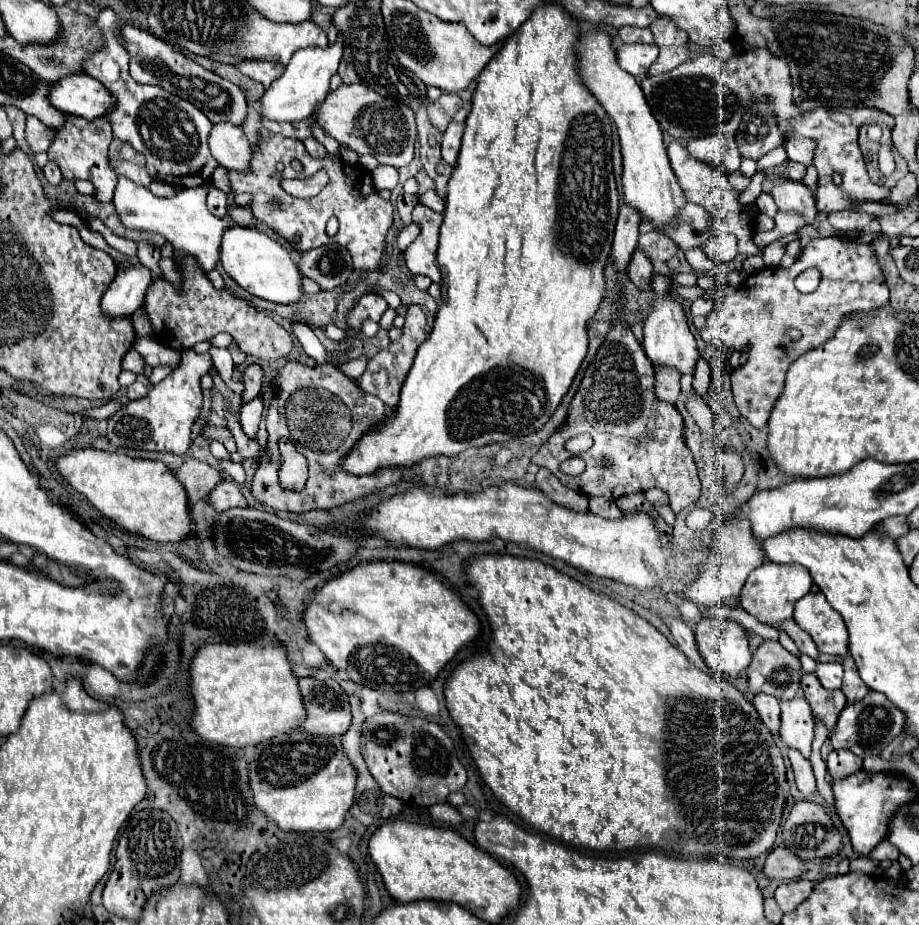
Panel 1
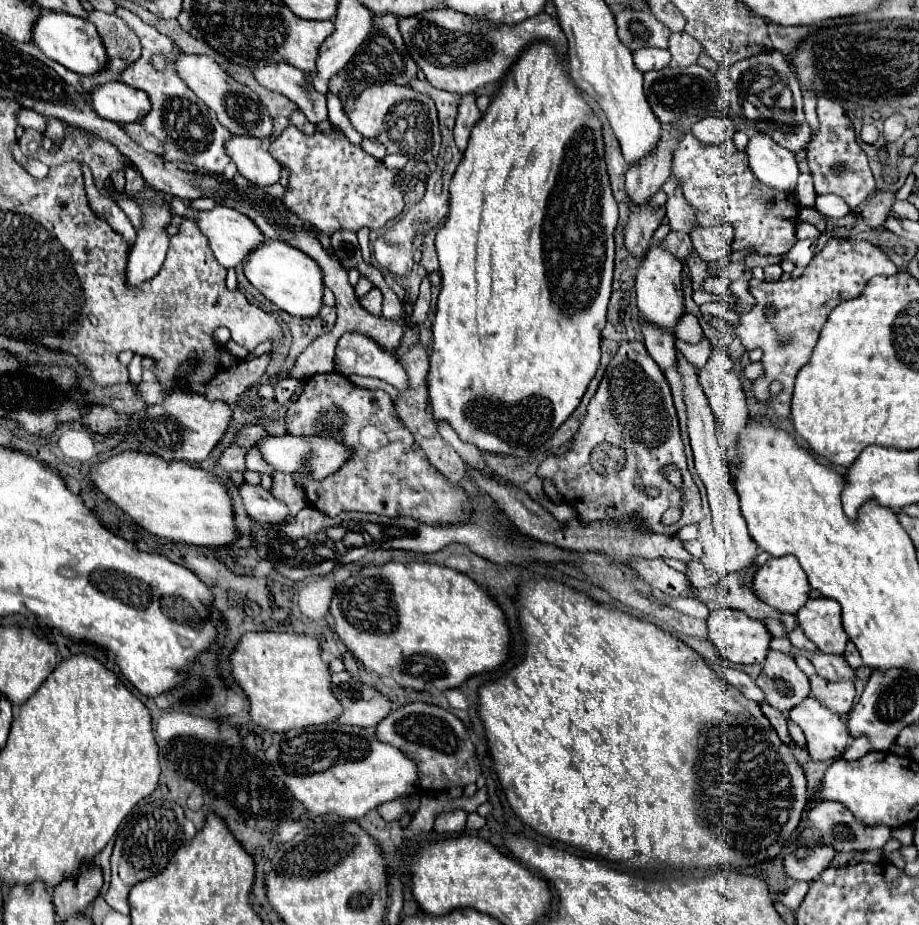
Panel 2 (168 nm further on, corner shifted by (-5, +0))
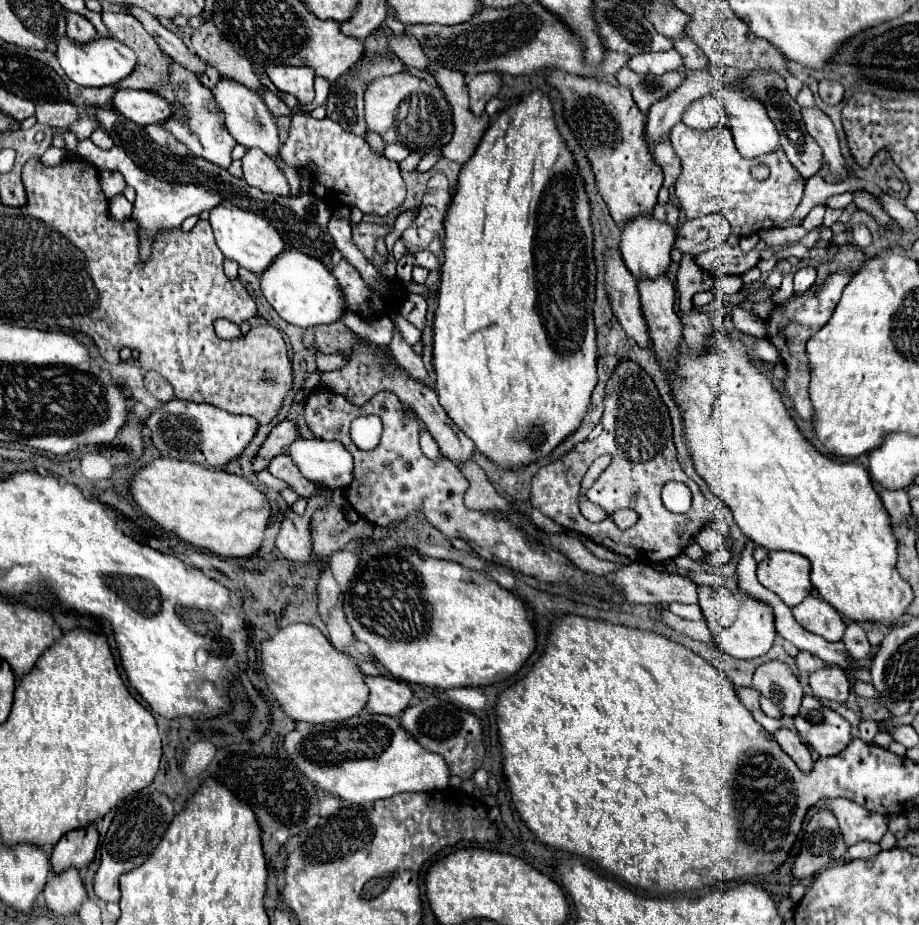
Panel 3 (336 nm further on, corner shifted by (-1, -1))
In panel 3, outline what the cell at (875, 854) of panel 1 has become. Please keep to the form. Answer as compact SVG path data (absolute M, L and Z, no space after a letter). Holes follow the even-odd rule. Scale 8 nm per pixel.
M834 798L828 802L828 808L838 818L840 830L844 834L844 842L848 846L862 840L880 842L880 838L888 830L888 818L884 818L882 814L872 814L870 810L864 810L864 806L856 802Z

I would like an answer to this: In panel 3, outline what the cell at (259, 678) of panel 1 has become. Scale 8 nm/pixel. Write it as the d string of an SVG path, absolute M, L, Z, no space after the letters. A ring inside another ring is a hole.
M292 624L282 628L274 638L262 642L262 672L266 676L266 684L270 692L278 698L284 712L294 718L296 722L334 722L334 720L346 720L356 714L360 714L368 700L368 686L364 682L364 672L360 670L358 662L332 646L332 642L310 624Z

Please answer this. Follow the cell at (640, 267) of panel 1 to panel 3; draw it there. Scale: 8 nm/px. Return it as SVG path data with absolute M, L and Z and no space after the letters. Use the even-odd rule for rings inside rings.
M546 70L546 80L560 92L564 120L586 152L596 178L596 190L608 204L616 224L622 228L628 218L652 212L662 186L662 170L656 166L644 138L646 114L636 110L628 88L620 84L612 86L596 78L564 74L564 70Z

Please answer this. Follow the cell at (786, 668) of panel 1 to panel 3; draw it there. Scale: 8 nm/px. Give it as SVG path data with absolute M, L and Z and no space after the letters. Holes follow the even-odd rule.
M766 662L754 672L754 688L770 698L782 716L794 718L798 714L800 702L804 698L798 678L782 662Z

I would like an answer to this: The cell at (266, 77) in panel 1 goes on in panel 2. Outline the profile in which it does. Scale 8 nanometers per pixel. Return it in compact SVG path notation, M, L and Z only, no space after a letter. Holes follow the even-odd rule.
M276 63L276 65L266 65L262 69L254 71L256 81L290 101L294 101L300 111L306 115L310 123L322 123L328 121L328 109L326 109L326 97L318 95L308 83L306 83L306 73L296 69L294 65L288 63Z

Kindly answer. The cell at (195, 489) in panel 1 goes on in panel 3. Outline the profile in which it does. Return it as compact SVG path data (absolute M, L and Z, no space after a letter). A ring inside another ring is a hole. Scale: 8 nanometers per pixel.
M282 420L266 438L264 446L260 448L256 460L254 460L254 470L260 472L264 468L268 468L268 462L272 462L274 456L280 456L288 450L288 446L300 436L298 426L294 420Z

